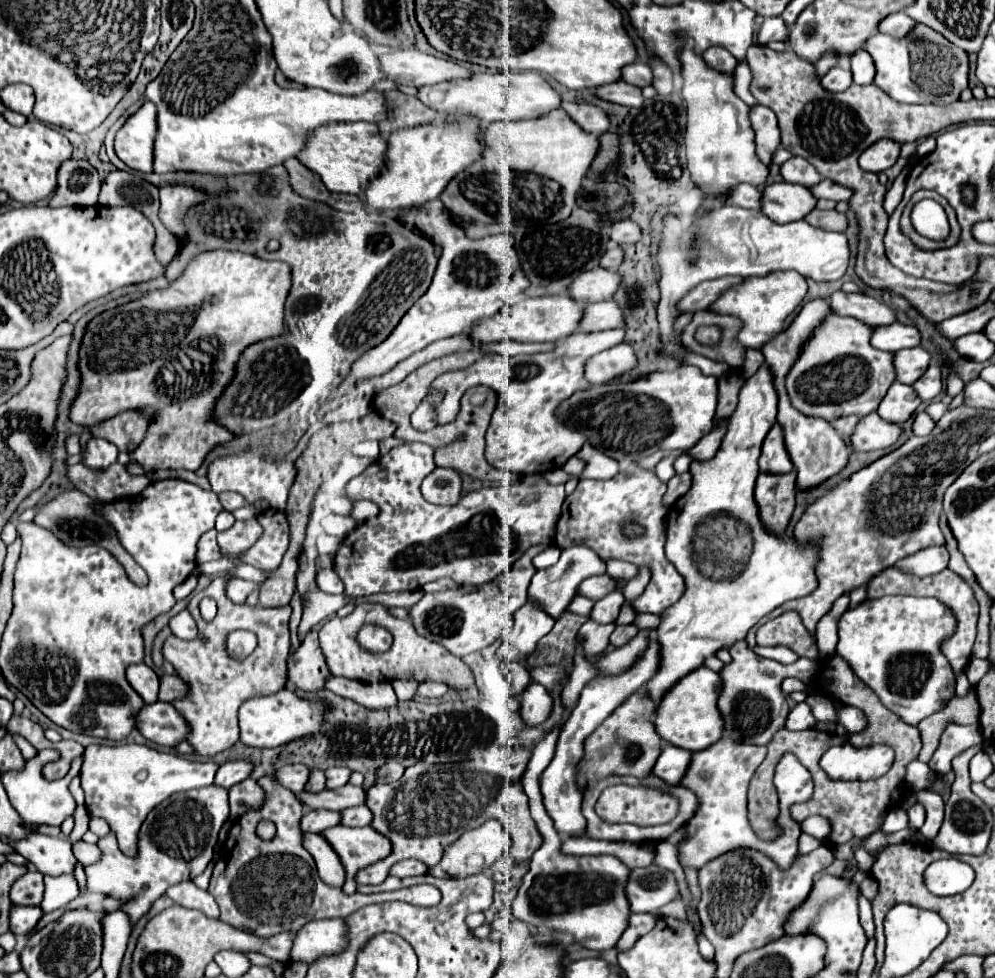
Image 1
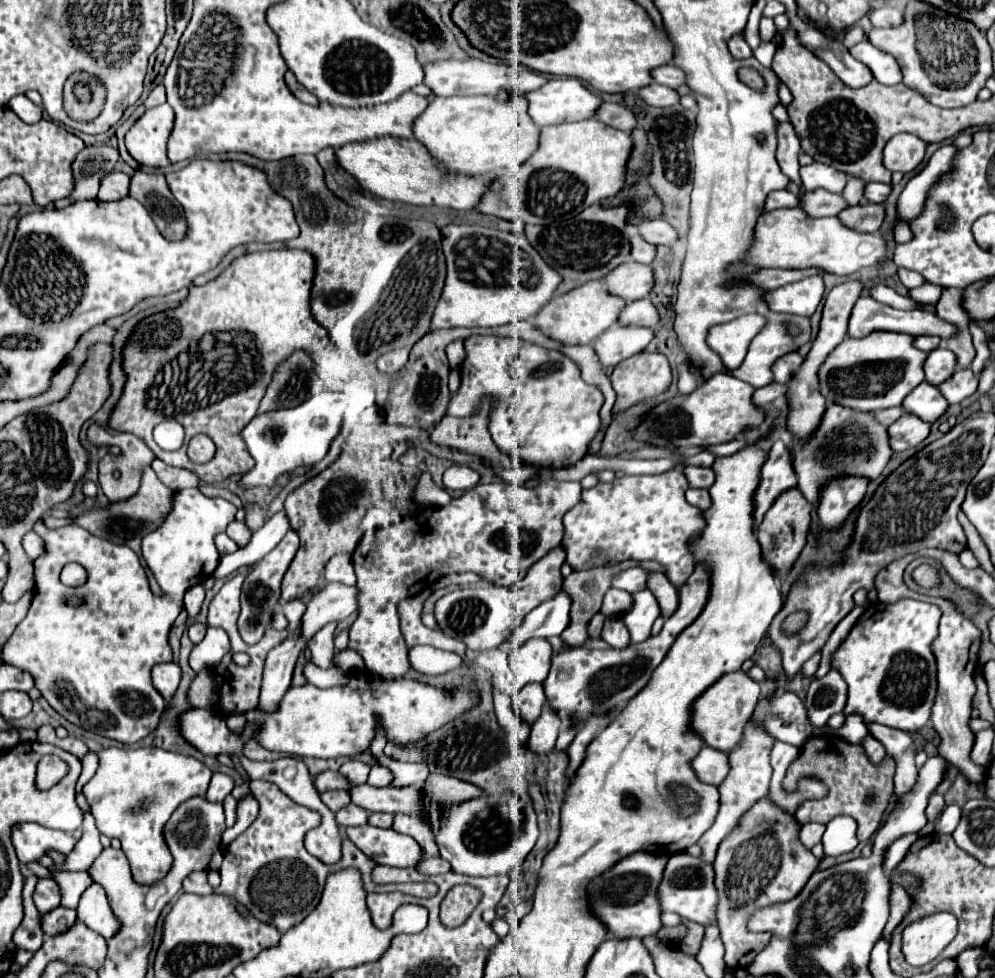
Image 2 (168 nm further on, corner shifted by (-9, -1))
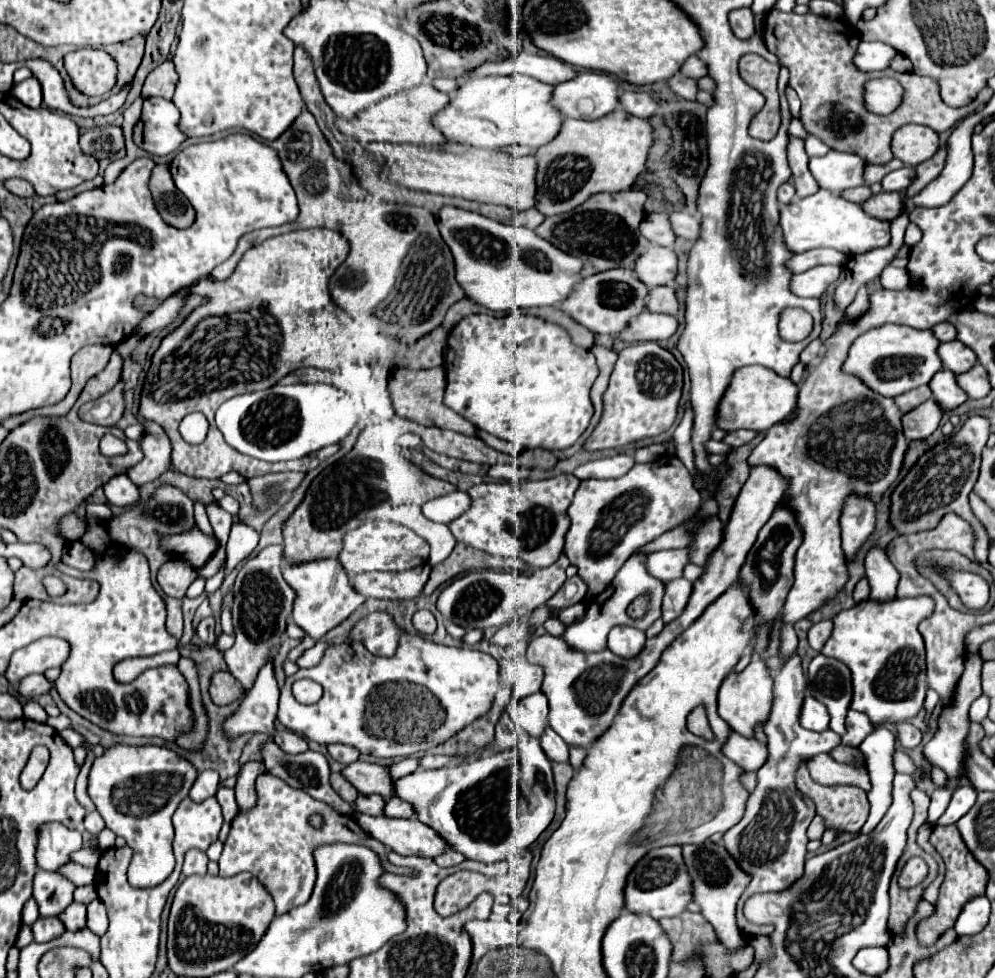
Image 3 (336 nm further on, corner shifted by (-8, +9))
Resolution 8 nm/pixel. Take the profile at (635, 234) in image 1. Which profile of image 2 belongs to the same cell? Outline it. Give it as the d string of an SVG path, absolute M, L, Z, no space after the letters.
M663 218L645 220L645 222L641 222L637 228L639 228L639 234L641 234L647 242L653 242L655 246L657 246L657 244L671 246L671 244L677 240L677 232L675 232Z

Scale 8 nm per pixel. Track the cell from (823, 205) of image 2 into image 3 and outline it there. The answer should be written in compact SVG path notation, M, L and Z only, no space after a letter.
M860 186L860 188L844 190L842 196L844 196L846 200L850 200L850 202L858 202L858 204L862 204L862 202L866 202L866 200L872 196L872 190L870 190L868 186Z

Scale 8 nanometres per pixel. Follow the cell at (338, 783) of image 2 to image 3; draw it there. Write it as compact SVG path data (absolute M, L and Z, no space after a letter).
M352 762L342 774L360 794L380 794L384 798L392 798L392 778L390 770L380 764L370 762Z

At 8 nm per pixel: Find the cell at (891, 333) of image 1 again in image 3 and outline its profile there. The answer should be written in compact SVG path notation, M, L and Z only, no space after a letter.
M936 324L934 328L932 328L934 332L936 332L936 338L940 340L940 342L950 342L950 340L956 340L956 326L954 324Z

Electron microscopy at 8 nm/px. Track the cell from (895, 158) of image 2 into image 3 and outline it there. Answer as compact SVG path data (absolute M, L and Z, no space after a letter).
M902 126L892 138L892 152L904 166L918 166L930 160L940 146L938 134L928 126Z

